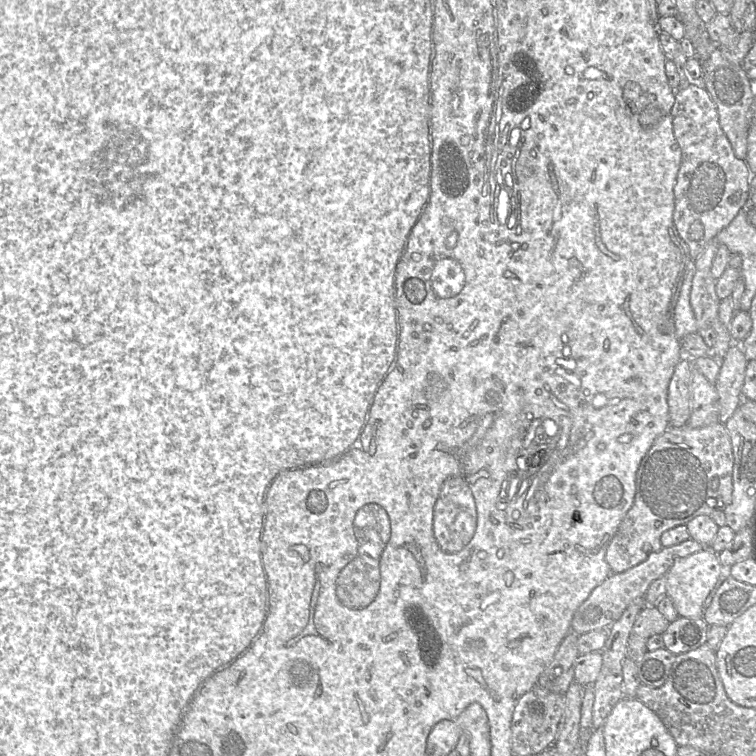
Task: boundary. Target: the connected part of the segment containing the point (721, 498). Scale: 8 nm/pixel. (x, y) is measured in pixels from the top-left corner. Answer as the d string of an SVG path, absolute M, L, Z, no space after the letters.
M722 423L702 428L670 426L658 436L638 468L634 503L607 547L606 561L612 573L624 572L645 561L650 554L660 551L663 548L661 536L665 531L681 524L687 525L696 516L711 516L716 509L724 510L732 500L733 464L731 440Z

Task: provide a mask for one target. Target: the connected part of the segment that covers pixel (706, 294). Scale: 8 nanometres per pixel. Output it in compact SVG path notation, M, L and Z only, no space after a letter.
M710 241L695 260L695 274L692 280L690 304L693 309L697 333L712 327L713 321L718 318L720 299L715 285L716 279L711 274L711 267L718 245Z

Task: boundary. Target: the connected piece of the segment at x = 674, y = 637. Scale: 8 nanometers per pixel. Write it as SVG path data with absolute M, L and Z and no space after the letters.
M680 616L663 633L665 647L678 655L707 642L709 625L703 617Z

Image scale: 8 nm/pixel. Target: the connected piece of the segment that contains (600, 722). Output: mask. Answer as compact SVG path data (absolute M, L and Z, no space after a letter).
M636 598L608 629L608 638L601 650L602 667L592 685L594 691L592 726L594 730L603 727L614 706L624 697L623 661L628 655L628 640L637 616L646 605L645 598Z

